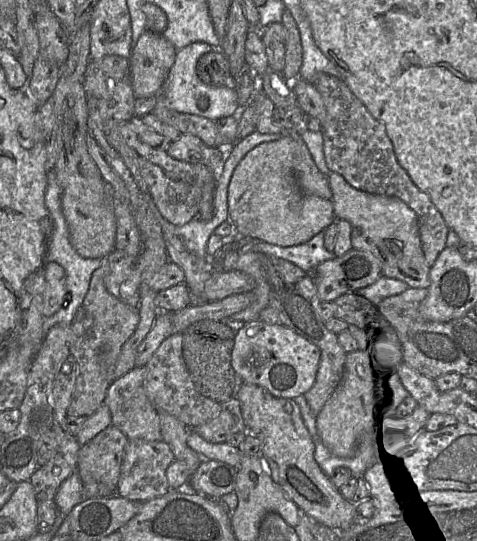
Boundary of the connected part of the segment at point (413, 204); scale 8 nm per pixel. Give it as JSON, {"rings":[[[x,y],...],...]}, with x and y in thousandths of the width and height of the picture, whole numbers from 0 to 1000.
{"rings":[[[665,137],[660,159],[667,165],[683,201],[677,227],[677,259],[681,298],[696,318],[706,318],[742,348],[778,359],[828,362],[847,372],[876,401],[878,433],[891,481],[899,494],[914,482],[922,466],[935,457],[941,420],[897,359],[881,351],[855,320],[834,301],[822,262],[807,233],[786,220],[767,196],[742,176],[727,153],[711,140]]]}

